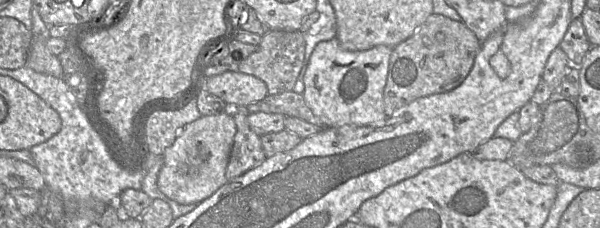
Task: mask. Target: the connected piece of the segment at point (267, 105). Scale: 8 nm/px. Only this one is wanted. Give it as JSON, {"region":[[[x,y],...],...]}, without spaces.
{"region":[[[293,90],[268,94],[264,99],[248,105],[247,111],[249,113],[279,113],[284,116],[297,117],[322,128],[320,119],[306,104],[303,94],[298,94]]]}

